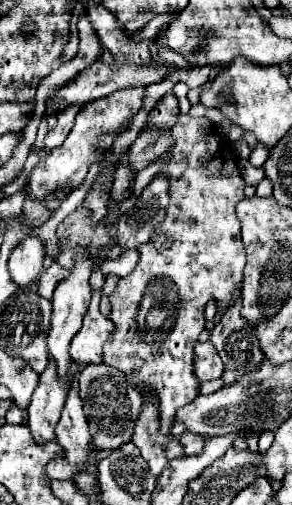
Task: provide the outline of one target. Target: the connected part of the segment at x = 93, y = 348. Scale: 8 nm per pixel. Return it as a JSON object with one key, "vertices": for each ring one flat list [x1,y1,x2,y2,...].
{"vertices":[[100,292,92,294,92,302,84,316,80,332,70,342,70,358,76,364,102,364,102,346,114,332,114,322,100,314]]}

